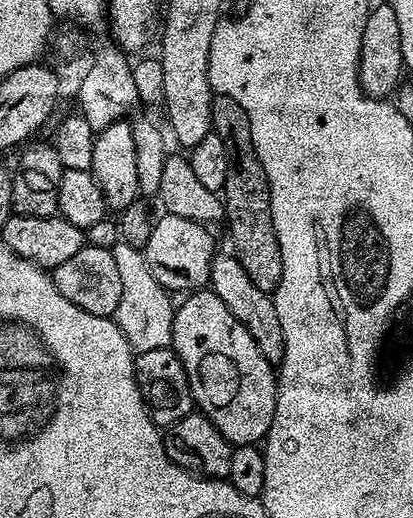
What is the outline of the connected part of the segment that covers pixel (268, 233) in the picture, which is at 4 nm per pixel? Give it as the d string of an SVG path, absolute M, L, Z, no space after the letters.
M218 95L211 98L211 112L215 115L223 113L221 136L227 148L227 154L231 157L221 196L226 224L231 224L231 245L235 248L232 249L234 256L239 258L241 267L245 267L249 279L253 279L255 286L261 287L261 291L274 294L276 287L281 283L283 264L273 227L269 183L261 167L261 159L257 159L255 154L247 112L233 99Z

